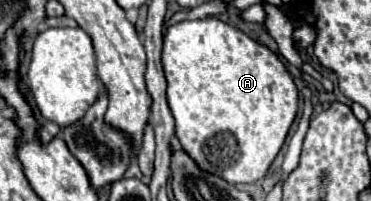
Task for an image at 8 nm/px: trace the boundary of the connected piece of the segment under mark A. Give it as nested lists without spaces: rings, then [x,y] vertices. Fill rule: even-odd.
[[[219,18],[181,20],[163,32],[163,70],[167,78],[167,102],[175,118],[175,134],[183,150],[201,166],[227,180],[247,184],[261,180],[297,116],[299,90],[283,62],[265,46]]]

